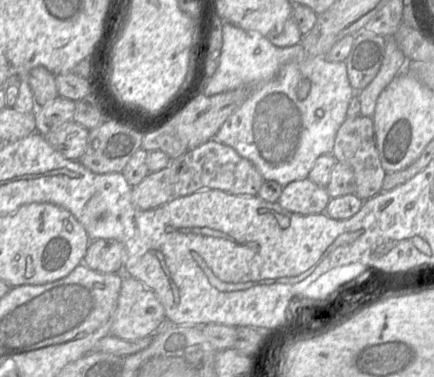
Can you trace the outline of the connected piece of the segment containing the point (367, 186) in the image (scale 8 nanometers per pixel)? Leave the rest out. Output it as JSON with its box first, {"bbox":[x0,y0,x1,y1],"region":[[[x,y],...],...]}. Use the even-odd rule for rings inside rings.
{"bbox":[332,115,386,201],"region":[[[360,115],[356,118],[346,118],[336,133],[332,155],[337,162],[343,163],[352,169],[355,176],[354,194],[360,199],[365,201],[382,192],[386,172],[381,165],[375,144],[372,117]]]}

